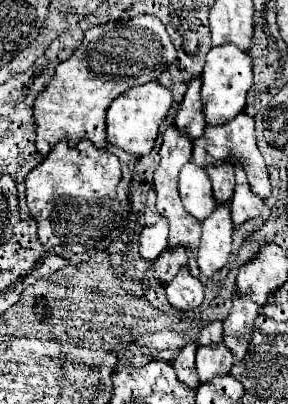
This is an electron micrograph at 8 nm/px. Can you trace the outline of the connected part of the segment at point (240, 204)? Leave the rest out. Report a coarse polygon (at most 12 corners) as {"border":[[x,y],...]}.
{"border":[[236,166],[230,202],[234,226],[260,216],[264,200],[252,192],[246,168]]}

